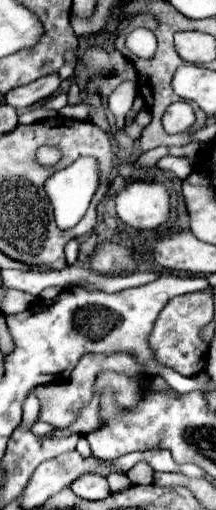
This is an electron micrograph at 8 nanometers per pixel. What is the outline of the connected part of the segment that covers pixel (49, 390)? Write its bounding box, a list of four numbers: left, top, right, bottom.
[32,354,144,426]

